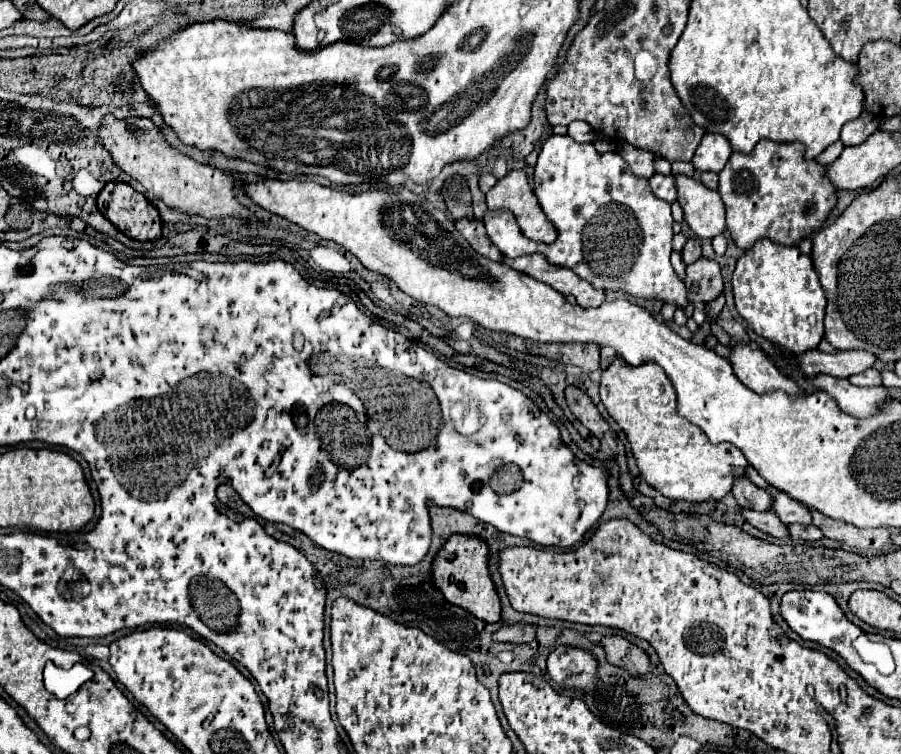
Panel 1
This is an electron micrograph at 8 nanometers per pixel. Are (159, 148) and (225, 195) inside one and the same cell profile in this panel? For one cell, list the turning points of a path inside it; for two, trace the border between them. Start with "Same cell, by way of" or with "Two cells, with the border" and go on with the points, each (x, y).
Same cell, by way of (185, 192)

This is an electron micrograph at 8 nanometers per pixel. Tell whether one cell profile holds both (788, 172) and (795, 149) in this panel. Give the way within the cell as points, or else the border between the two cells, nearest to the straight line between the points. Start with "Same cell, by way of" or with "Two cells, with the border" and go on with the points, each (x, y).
Same cell, by way of (794, 161)

